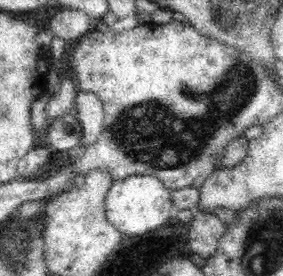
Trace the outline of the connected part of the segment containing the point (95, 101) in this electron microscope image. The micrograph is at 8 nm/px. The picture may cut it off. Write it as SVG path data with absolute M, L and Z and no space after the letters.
M78 93L76 95L76 113L78 121L82 123L82 139L80 145L82 147L90 147L92 143L98 141L100 133L104 131L104 109L102 109L102 101L98 99L98 95L94 93Z

